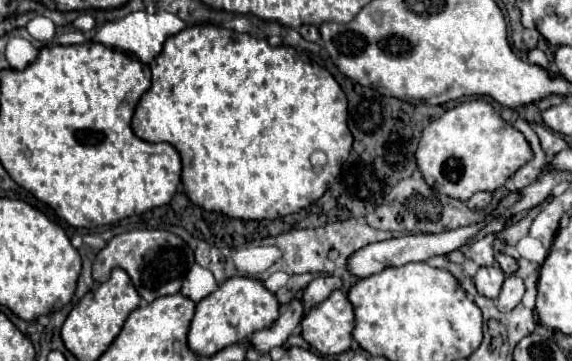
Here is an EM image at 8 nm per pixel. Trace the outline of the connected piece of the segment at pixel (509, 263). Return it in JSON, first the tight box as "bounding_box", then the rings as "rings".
{"bounding_box":[494,252,516,276],"rings":[[[498,252],[494,258],[496,258],[496,264],[500,266],[500,270],[502,270],[504,274],[508,274],[508,276],[510,276],[510,274],[516,270],[516,260],[514,260],[512,256],[506,256],[506,254]]]}

